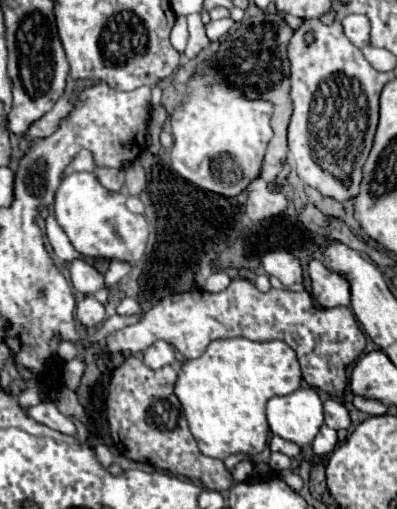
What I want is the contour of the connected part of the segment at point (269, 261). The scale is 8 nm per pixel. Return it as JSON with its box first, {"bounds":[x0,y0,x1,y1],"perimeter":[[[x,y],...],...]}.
{"bounds":[261,252,303,286],"perimeter":[[[269,252],[261,260],[265,272],[269,276],[277,276],[283,286],[291,286],[295,282],[303,282],[303,268],[299,258],[295,258],[289,252]]]}

